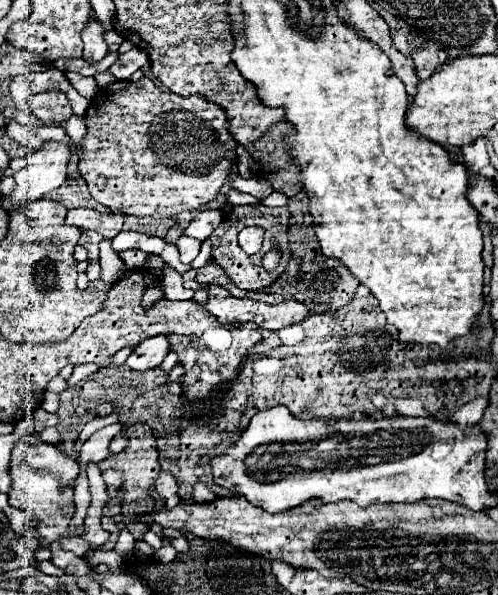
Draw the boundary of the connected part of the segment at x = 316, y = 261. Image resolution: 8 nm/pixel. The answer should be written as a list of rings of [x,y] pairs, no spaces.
[[[292,225],[290,229],[290,251],[292,261],[286,271],[268,287],[268,303],[278,303],[280,299],[302,301],[310,311],[328,313],[350,303],[360,281],[344,267],[338,259],[322,255],[320,245],[314,235],[314,225]]]

